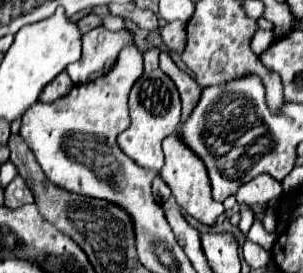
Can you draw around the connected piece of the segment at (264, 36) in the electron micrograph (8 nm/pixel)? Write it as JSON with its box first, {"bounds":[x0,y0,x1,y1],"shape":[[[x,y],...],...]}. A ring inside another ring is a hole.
{"bounds":[251,30,273,54],"shape":[[[257,30],[255,34],[253,34],[253,38],[251,38],[251,50],[255,52],[255,54],[261,54],[271,42],[273,42],[273,32],[271,30]]]}

